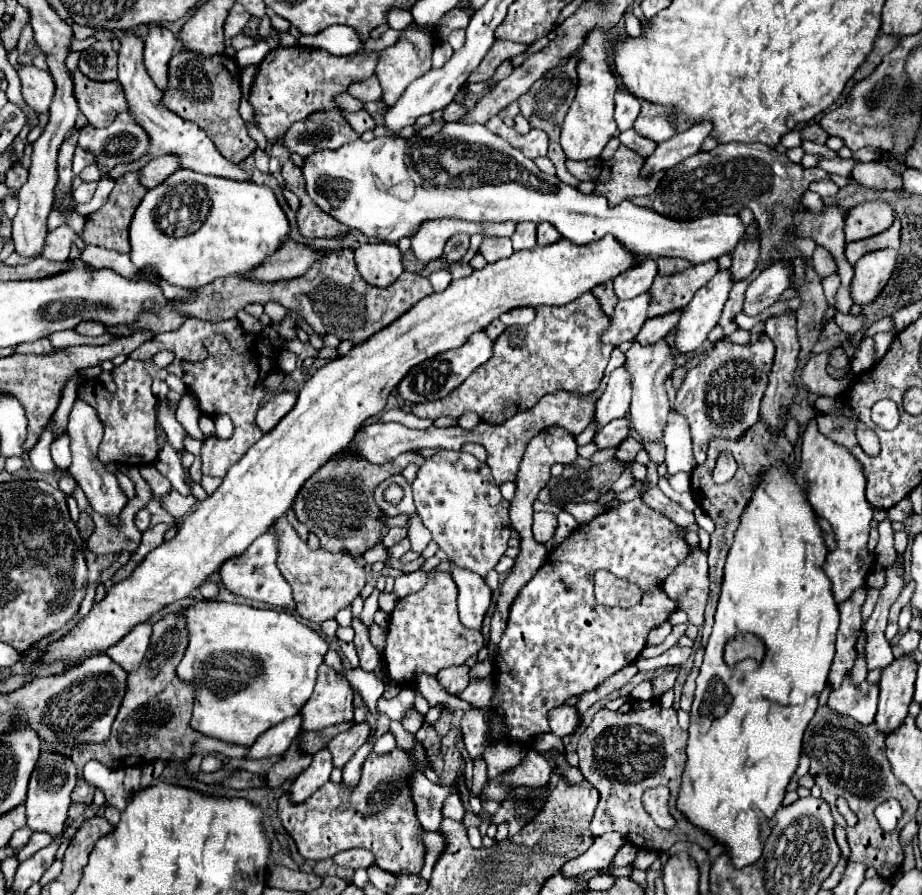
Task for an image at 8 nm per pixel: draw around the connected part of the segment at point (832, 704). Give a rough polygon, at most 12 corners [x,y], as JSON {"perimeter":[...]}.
{"perimeter":[[844,684],[830,692],[828,708],[872,724],[878,684]]}

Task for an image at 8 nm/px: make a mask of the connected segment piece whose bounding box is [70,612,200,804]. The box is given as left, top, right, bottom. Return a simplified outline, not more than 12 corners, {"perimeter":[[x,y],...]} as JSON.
{"perimeter":[[176,612],[152,622],[110,740],[72,748],[72,802],[92,804],[90,760],[110,770],[182,762],[194,688],[176,680],[188,646]]}

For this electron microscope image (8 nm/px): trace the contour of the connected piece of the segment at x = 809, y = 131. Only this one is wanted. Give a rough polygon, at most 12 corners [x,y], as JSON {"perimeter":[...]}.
{"perimeter":[[810,122],[802,130],[802,140],[826,144],[828,134],[820,124]]}

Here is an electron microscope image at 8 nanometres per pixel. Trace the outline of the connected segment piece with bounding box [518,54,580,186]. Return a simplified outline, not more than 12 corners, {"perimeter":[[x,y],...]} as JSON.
{"perimeter":[[580,56],[548,70],[518,98],[532,128],[550,138],[548,158],[564,184],[564,166],[560,124],[568,112]]}

